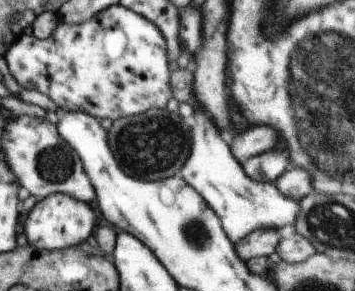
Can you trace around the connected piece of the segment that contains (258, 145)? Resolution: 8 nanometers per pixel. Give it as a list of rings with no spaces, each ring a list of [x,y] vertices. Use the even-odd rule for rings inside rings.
[[[259,125],[233,141],[233,153],[237,153],[237,159],[245,165],[253,155],[275,149],[277,145],[279,133],[269,125]]]

